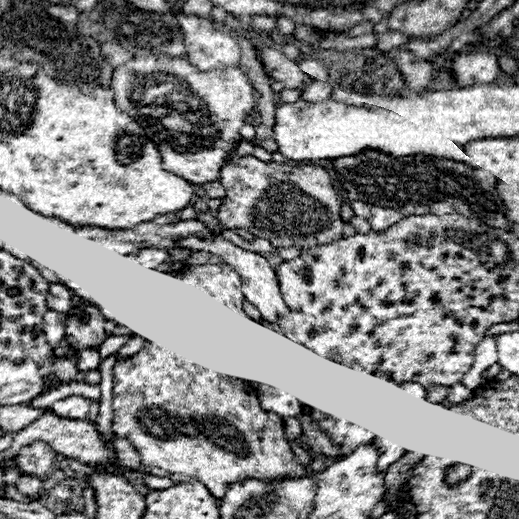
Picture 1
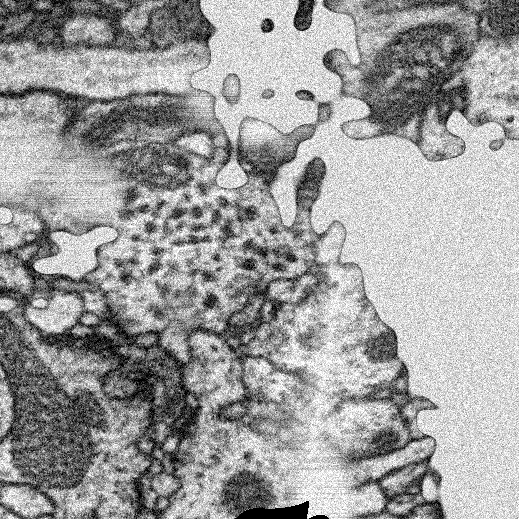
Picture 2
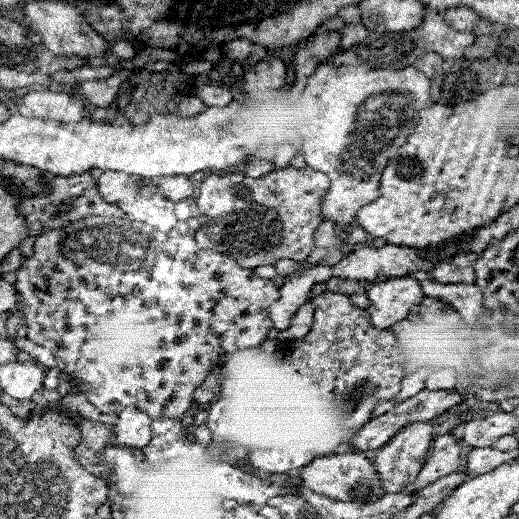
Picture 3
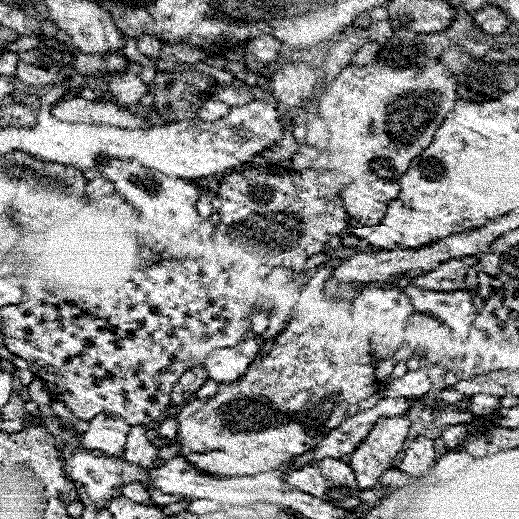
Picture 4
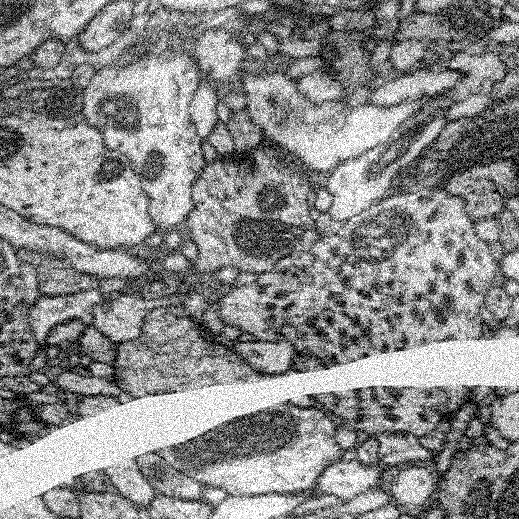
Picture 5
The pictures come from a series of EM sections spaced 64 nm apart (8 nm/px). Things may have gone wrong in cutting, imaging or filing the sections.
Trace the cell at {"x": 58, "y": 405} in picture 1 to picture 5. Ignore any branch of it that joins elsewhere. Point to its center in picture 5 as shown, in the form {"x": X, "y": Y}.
{"x": 82, "y": 386}

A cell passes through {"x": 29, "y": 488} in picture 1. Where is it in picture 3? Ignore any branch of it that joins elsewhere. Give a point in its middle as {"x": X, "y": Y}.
{"x": 478, "y": 461}

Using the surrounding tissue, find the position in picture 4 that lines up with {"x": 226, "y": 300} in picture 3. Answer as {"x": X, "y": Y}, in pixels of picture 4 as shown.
{"x": 201, "y": 300}

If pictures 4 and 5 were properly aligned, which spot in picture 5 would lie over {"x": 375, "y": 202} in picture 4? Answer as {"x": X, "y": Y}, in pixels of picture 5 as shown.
{"x": 160, "y": 199}

